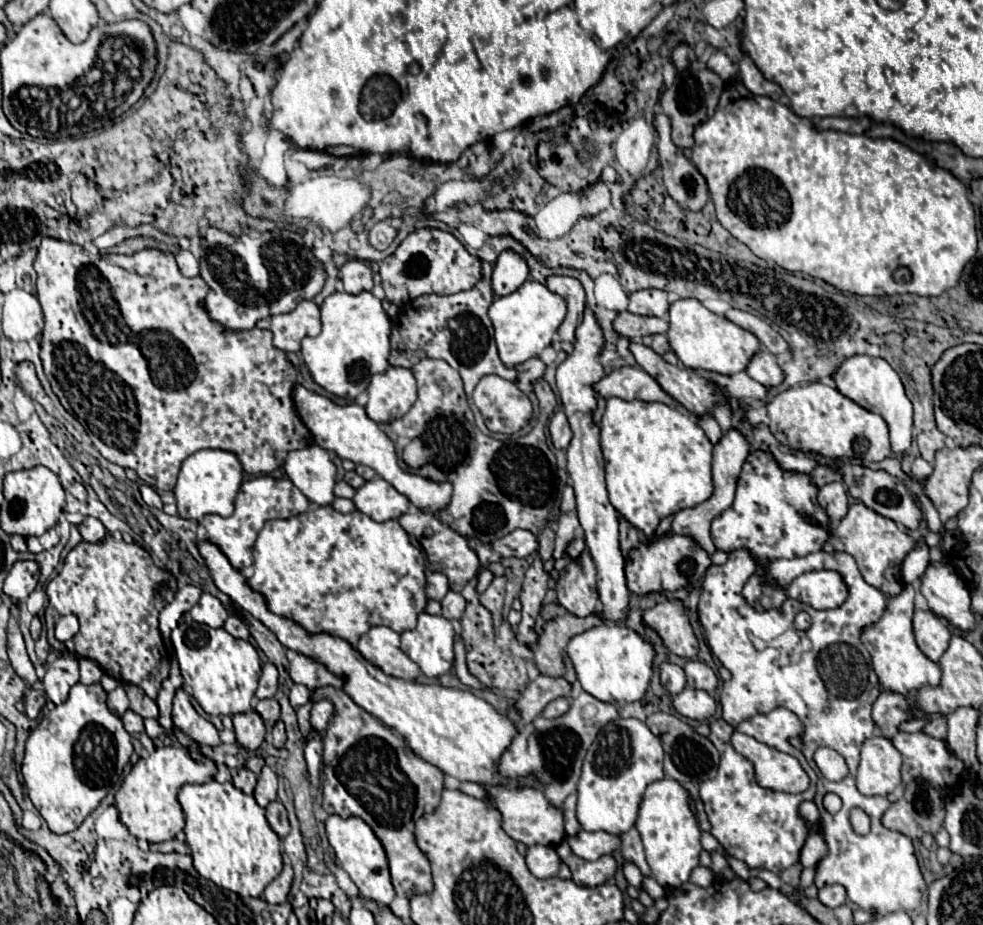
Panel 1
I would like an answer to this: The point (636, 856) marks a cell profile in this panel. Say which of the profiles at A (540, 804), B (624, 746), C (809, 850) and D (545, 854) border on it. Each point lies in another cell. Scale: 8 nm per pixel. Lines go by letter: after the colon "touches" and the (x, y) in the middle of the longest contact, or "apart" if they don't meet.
A: apart
B: touches (627, 830)
C: apart
D: apart

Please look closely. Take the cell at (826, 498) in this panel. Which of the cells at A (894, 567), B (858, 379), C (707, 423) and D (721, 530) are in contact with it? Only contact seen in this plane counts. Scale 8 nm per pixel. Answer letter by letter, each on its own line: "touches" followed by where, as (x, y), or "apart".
A: touches (841, 517)
B: apart
C: apart
D: touches (823, 507)

